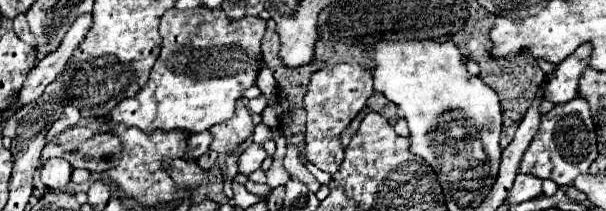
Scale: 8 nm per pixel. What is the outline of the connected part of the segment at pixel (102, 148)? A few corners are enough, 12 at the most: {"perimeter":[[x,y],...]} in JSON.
{"perimeter":[[76,125],[42,149],[92,173],[120,163],[120,139]]}

